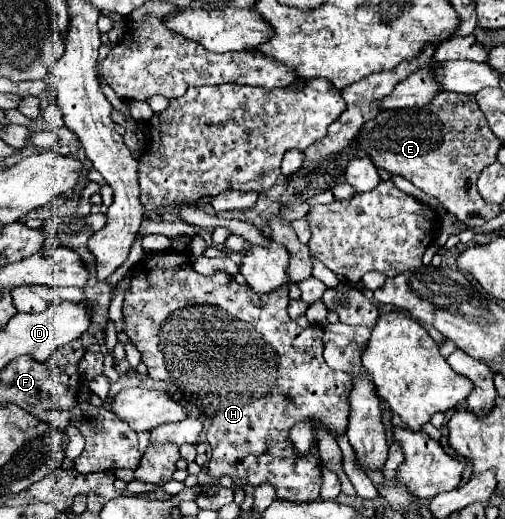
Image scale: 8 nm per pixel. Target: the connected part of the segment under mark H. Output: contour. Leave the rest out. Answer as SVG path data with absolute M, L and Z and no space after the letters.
M155 251L147 253L133 269L131 269L131 287L125 293L123 301L123 315L125 315L125 333L133 341L133 345L141 351L141 359L149 369L151 379L155 381L167 381L175 385L183 399L195 405L203 415L209 417L209 431L207 431L207 443L211 445L211 461L209 461L209 475L219 479L221 475L231 475L231 477L247 477L253 485L259 485L263 481L269 481L277 489L279 499L291 499L291 501L315 501L319 499L319 489L321 489L321 469L319 469L319 457L317 457L317 447L309 453L309 457L299 457L293 449L293 443L289 439L289 431L293 423L297 421L313 421L319 419L333 435L345 433L347 429L347 417L349 417L349 401L347 395L351 391L351 375L343 371L335 371L327 367L323 359L323 329L321 327L307 327L301 329L289 315L287 315L287 287L281 287L269 295L259 295L251 291L251 287L239 285L229 273L225 271L215 271L213 275L201 275L193 269L191 257L185 251Z

